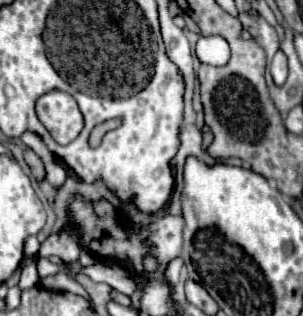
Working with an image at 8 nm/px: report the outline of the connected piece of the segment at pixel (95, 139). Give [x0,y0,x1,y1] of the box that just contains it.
[89,119,121,146]

